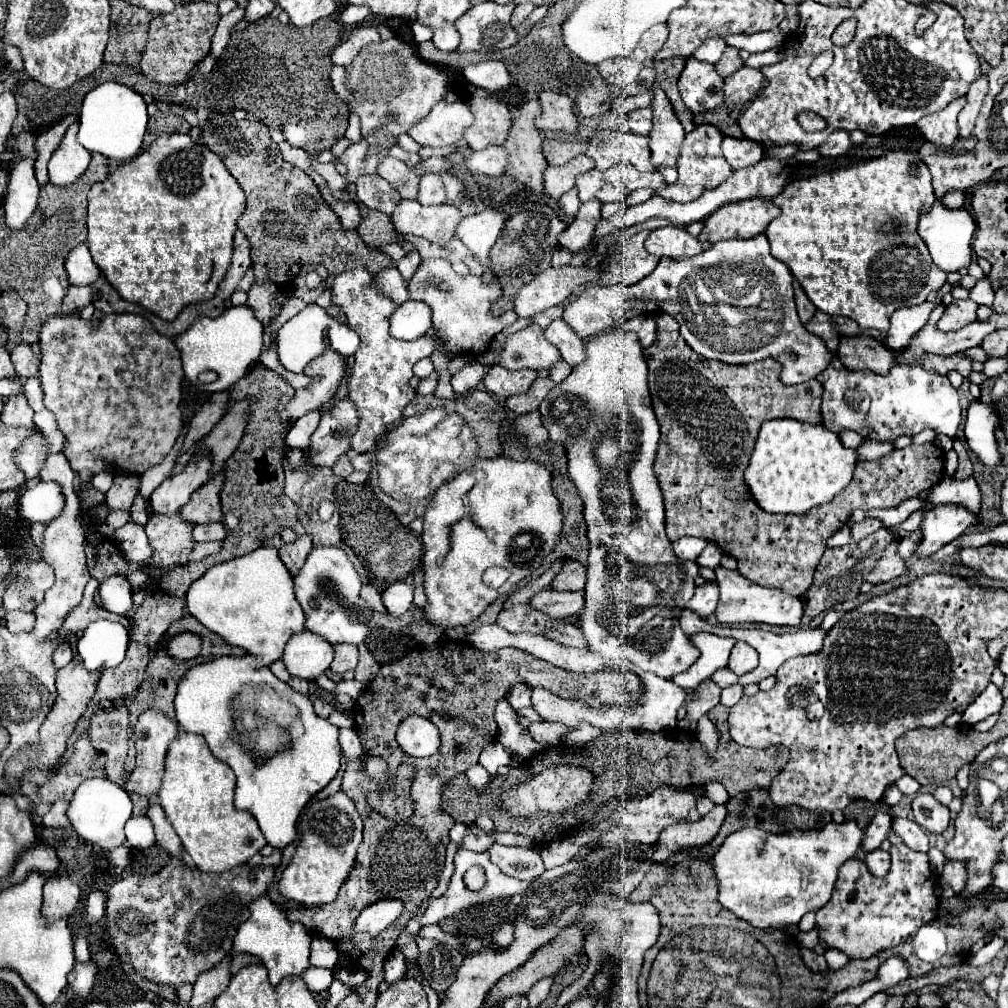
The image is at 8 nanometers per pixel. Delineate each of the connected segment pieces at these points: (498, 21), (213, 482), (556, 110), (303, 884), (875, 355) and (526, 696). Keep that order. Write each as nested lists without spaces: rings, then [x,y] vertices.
[[[482,1],[468,9],[458,21],[456,29],[462,37],[458,51],[500,51],[512,47],[518,41],[510,25],[510,15],[514,11],[514,3],[498,5],[492,1]]]
[[[218,473],[206,485],[196,489],[190,501],[180,509],[182,519],[190,523],[216,523],[222,521],[222,507],[220,507],[220,489],[224,483],[224,475]]]
[[[542,91],[538,95],[542,113],[536,117],[536,127],[540,131],[576,131],[578,119],[574,113],[574,103],[568,95],[556,91]]]
[[[338,791],[324,801],[316,801],[302,813],[300,831],[300,845],[282,873],[278,893],[308,907],[332,903],[356,863],[356,849],[362,841],[362,819],[354,807],[354,801],[344,795],[344,791]]]
[[[868,335],[840,337],[840,345],[836,351],[842,365],[850,371],[868,369],[876,375],[886,375],[892,367],[892,353],[884,349],[884,345]]]
[[[516,685],[516,687],[512,687],[512,691],[508,693],[508,703],[512,705],[512,709],[516,709],[516,711],[520,711],[520,709],[524,709],[524,707],[530,707],[530,691],[532,689],[528,689],[528,687],[524,687],[524,685]]]

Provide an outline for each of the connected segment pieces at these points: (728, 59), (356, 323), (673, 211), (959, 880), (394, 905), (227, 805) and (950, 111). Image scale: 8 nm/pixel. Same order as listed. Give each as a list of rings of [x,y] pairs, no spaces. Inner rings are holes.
[[[726,47],[726,51],[724,51],[724,55],[720,57],[720,61],[714,63],[714,69],[716,69],[716,73],[718,73],[720,77],[728,77],[728,75],[732,75],[734,71],[738,71],[742,65],[744,65],[744,61],[740,59],[738,51],[732,49],[732,47]]]
[[[366,267],[344,271],[334,279],[332,301],[348,317],[348,327],[360,335],[360,347],[354,355],[354,369],[348,381],[348,399],[358,409],[358,431],[350,439],[350,447],[358,453],[372,451],[380,441],[380,435],[402,419],[404,407],[414,399],[416,391],[410,387],[412,363],[432,355],[434,341],[430,337],[418,337],[414,341],[400,341],[390,335],[390,317],[398,309],[390,297],[372,285],[372,277]]]
[[[762,159],[760,163],[752,165],[752,167],[744,167],[744,169],[738,169],[734,171],[726,183],[714,187],[714,189],[708,189],[704,191],[704,195],[700,195],[696,201],[692,203],[672,203],[672,201],[666,201],[658,195],[654,195],[652,199],[640,203],[640,205],[634,205],[634,207],[626,207],[622,209],[620,213],[616,213],[614,217],[610,219],[600,219],[596,229],[594,229],[594,237],[592,237],[592,245],[598,245],[602,243],[606,237],[618,233],[618,231],[624,231],[636,223],[642,223],[642,221],[648,221],[652,217],[664,217],[664,219],[670,219],[674,225],[690,225],[694,221],[704,221],[712,211],[716,211],[718,207],[726,205],[726,203],[732,203],[732,201],[742,201],[742,199],[752,199],[752,197],[764,197],[764,199],[772,199],[776,197],[784,183],[788,181],[790,177],[790,163],[786,161],[778,161],[778,159]]]
[[[948,861],[942,873],[942,881],[950,885],[956,893],[960,893],[966,885],[966,867],[960,861]]]
[[[382,899],[362,909],[362,913],[356,919],[356,931],[370,933],[372,937],[384,931],[388,925],[398,919],[402,913],[402,901],[400,899]]]
[[[180,731],[166,755],[166,773],[158,801],[174,825],[184,849],[198,869],[206,873],[230,871],[256,855],[266,839],[252,815],[234,809],[234,771],[216,759],[202,735]]]
[[[956,99],[956,103],[950,103],[944,111],[920,119],[914,127],[922,139],[936,145],[952,147],[952,143],[958,139],[958,113],[962,111],[962,107],[964,99]]]

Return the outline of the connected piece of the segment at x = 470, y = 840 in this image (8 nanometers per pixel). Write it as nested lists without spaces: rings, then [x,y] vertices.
[[[472,825],[472,831],[464,837],[464,843],[460,847],[462,849],[470,849],[470,851],[486,851],[492,843],[494,841],[492,841],[492,837],[488,833],[484,833],[476,825]]]

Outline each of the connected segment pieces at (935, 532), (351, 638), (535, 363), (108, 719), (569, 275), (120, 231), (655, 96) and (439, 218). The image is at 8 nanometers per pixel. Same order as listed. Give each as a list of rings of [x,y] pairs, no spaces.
[[[938,505],[924,513],[920,531],[922,541],[914,549],[916,559],[928,559],[944,545],[958,539],[966,529],[980,525],[982,517],[962,505]]]
[[[314,547],[300,575],[294,579],[296,599],[306,613],[306,629],[326,637],[332,645],[360,645],[370,633],[366,617],[372,613],[366,601],[360,599],[360,575],[348,567],[348,557],[338,547]]]
[[[528,325],[512,333],[502,351],[498,365],[506,369],[550,369],[560,359],[558,349],[546,341],[542,327]]]
[[[122,703],[108,711],[96,711],[86,731],[92,745],[106,755],[108,779],[120,787],[126,783],[124,761],[128,755],[128,711]]]
[[[548,267],[532,283],[524,285],[516,297],[518,317],[534,317],[554,305],[566,301],[566,297],[580,285],[598,281],[602,271],[598,267]]]
[[[180,133],[160,135],[148,149],[144,149],[140,155],[136,155],[128,163],[120,165],[114,173],[108,175],[108,179],[104,183],[94,183],[92,189],[88,191],[88,247],[94,257],[94,263],[102,271],[102,275],[108,279],[108,283],[112,287],[116,287],[116,291],[120,291],[120,295],[126,301],[146,307],[148,311],[156,313],[164,321],[172,321],[186,305],[198,303],[198,301],[208,301],[214,297],[216,287],[220,285],[220,279],[226,275],[226,271],[230,267],[236,219],[242,215],[244,205],[246,205],[244,191],[240,189],[240,185],[236,183],[236,179],[230,175],[230,171],[224,167],[222,159],[216,153],[212,153],[206,145],[192,141],[190,135],[180,135]]]
[[[660,89],[652,91],[652,111],[654,111],[654,129],[650,133],[650,153],[656,169],[660,165],[674,167],[678,159],[680,145],[684,141],[684,127],[676,119],[672,103],[666,93]]]
[[[404,199],[392,213],[392,223],[398,233],[418,235],[442,247],[456,235],[460,221],[462,213],[448,203],[424,207],[416,201]]]

